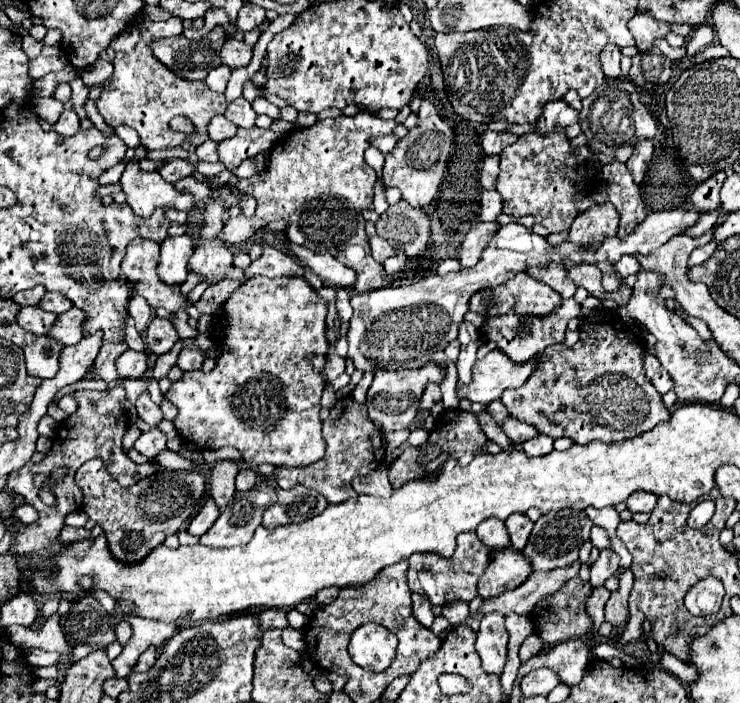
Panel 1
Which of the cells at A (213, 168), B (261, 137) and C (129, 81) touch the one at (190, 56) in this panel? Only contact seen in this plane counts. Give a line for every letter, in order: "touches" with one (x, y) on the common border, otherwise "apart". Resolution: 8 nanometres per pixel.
A: apart
B: apart
C: touches (166, 65)

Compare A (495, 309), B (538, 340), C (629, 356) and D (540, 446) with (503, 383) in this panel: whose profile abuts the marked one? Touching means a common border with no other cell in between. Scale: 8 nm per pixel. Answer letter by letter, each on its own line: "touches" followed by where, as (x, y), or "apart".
A: apart
B: touches (512, 360)
C: touches (523, 383)
D: apart

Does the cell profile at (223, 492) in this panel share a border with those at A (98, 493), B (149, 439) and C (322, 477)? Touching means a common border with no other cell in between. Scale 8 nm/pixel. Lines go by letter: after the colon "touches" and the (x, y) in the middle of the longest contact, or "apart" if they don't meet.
A: touches (207, 484)
B: apart
C: apart

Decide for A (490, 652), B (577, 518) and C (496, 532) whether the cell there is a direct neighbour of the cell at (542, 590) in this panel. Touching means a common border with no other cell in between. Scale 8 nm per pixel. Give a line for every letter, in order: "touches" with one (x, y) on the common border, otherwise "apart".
A: touches (493, 612)
B: touches (556, 567)
C: apart

